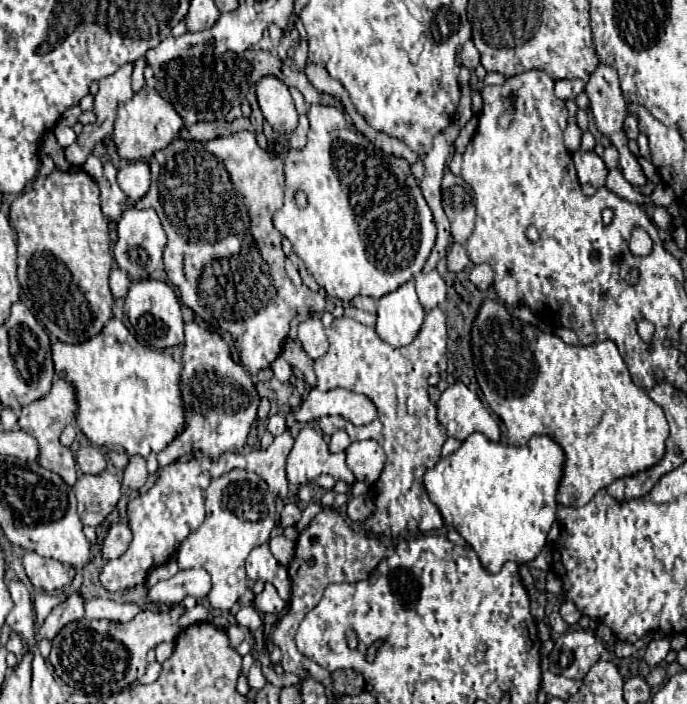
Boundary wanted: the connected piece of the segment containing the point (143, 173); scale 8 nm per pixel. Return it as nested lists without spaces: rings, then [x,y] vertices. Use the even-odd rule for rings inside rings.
[[[138,160],[138,162],[128,162],[118,170],[118,186],[122,192],[132,200],[140,200],[148,188],[150,188],[150,170],[148,164]]]

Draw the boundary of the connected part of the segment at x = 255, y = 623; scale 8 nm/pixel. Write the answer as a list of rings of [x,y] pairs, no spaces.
[[[252,606],[242,608],[242,610],[236,614],[236,622],[238,622],[240,626],[244,626],[244,628],[252,630],[252,632],[254,632],[256,628],[260,628],[260,626],[262,626],[262,618],[260,618],[258,610],[256,610],[256,608],[252,608]]]

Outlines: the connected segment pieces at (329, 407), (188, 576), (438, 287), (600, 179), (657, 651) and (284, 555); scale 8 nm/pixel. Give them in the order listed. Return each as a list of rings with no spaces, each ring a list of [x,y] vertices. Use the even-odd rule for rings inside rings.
[[[310,388],[308,396],[302,400],[296,410],[296,422],[314,422],[322,416],[342,416],[344,420],[362,426],[378,416],[378,410],[364,394],[356,394],[344,388],[318,392],[318,388]]]
[[[180,570],[176,576],[158,582],[152,590],[148,590],[150,602],[182,602],[184,598],[204,598],[208,596],[212,584],[210,574],[206,570]]]
[[[432,270],[428,274],[420,272],[416,278],[416,292],[420,298],[420,304],[424,306],[424,310],[432,310],[436,306],[440,306],[446,298],[446,284],[442,280],[442,276]]]
[[[574,152],[572,160],[576,164],[576,172],[582,184],[590,184],[594,188],[604,186],[604,178],[608,176],[608,168],[604,166],[602,158],[592,152]]]
[[[662,636],[662,638],[654,638],[648,646],[646,646],[646,652],[644,652],[644,660],[654,668],[658,666],[670,652],[670,638],[668,636]]]
[[[274,536],[274,538],[270,538],[270,550],[272,550],[274,558],[276,558],[282,566],[288,566],[288,564],[292,562],[294,548],[296,548],[296,544],[294,544],[292,540],[286,540],[284,536]]]

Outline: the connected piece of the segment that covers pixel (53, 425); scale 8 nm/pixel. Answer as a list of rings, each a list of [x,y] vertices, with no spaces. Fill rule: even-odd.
[[[54,378],[52,390],[50,390],[44,398],[40,398],[40,400],[36,400],[36,402],[24,406],[24,408],[22,408],[22,414],[20,414],[20,418],[18,418],[18,426],[20,426],[24,432],[28,432],[30,436],[34,436],[34,438],[38,440],[38,444],[40,444],[40,454],[38,454],[36,462],[38,462],[40,466],[44,466],[46,470],[52,470],[52,472],[60,474],[62,480],[64,480],[68,486],[74,486],[74,484],[76,484],[78,468],[76,468],[72,450],[60,444],[60,434],[62,434],[62,430],[64,430],[68,424],[74,422],[74,416],[76,416],[76,396],[74,396],[72,384],[60,382],[60,378]]]

